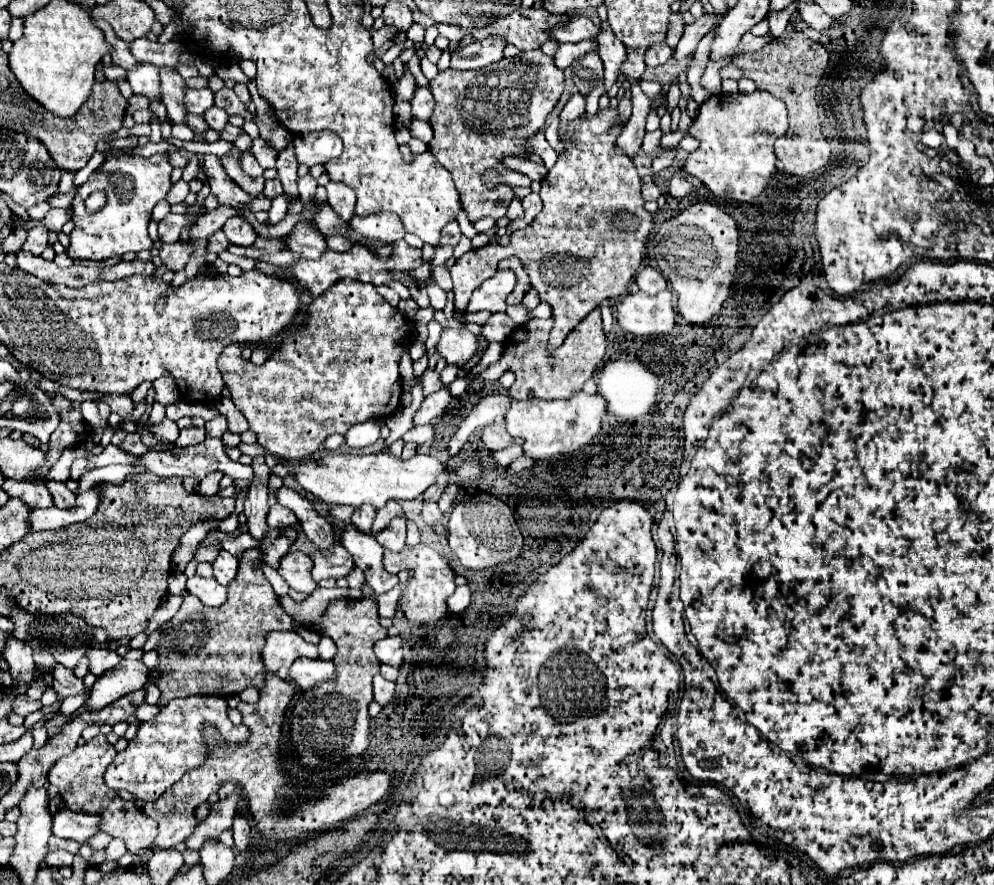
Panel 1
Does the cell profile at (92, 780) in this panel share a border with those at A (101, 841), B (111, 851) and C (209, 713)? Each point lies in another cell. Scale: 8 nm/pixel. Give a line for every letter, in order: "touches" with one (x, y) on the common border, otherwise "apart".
A: touches (107, 833)
B: touches (121, 841)
C: touches (105, 772)

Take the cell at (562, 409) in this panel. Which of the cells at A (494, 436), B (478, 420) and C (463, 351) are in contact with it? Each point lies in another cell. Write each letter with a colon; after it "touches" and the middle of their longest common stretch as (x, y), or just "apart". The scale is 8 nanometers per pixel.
A: touches (506, 429)
B: touches (508, 409)
C: apart

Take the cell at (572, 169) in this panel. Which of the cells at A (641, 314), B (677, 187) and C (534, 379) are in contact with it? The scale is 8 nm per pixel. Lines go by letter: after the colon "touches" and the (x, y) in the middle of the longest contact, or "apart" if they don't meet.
A: touches (621, 298)
B: apart
C: touches (567, 334)

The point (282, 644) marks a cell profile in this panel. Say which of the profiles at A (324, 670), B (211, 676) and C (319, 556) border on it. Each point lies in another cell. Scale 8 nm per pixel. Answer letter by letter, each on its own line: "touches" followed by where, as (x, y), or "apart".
A: touches (303, 656)
B: touches (264, 643)
C: apart

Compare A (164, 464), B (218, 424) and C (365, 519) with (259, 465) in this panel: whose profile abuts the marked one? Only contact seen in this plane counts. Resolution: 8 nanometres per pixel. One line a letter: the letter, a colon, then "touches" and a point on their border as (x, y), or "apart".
A: touches (254, 473)
B: apart
C: apart

